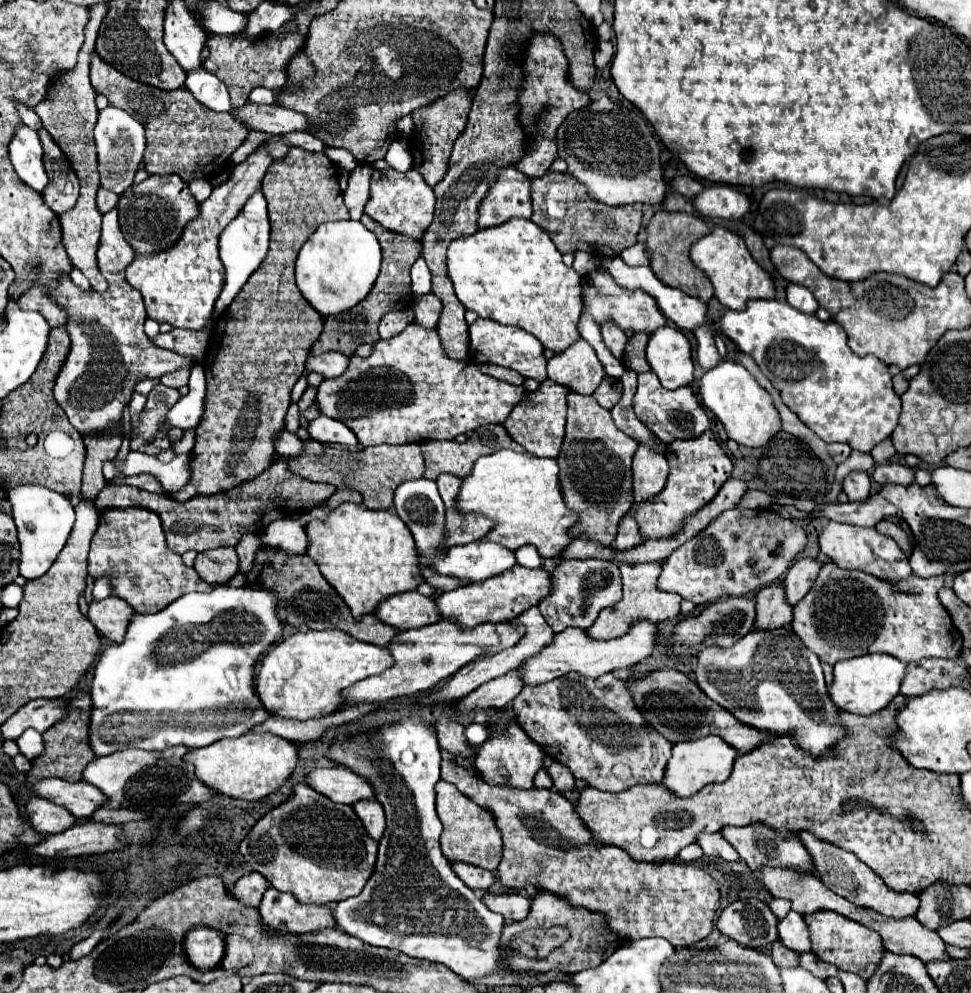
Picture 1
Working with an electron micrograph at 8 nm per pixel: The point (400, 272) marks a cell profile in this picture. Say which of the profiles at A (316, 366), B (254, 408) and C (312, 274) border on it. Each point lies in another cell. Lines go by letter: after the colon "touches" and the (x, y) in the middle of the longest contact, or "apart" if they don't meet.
A: touches (331, 350)
B: touches (318, 336)
C: touches (378, 272)

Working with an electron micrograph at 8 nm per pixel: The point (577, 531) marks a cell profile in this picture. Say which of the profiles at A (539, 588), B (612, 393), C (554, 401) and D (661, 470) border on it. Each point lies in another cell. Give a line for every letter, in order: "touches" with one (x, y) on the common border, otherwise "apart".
A: apart
B: touches (600, 404)
C: touches (564, 424)
D: touches (632, 474)

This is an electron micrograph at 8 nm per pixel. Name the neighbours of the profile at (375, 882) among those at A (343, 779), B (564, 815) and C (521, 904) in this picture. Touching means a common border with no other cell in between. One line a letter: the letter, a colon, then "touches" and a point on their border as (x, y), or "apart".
A: touches (360, 777)
B: touches (440, 764)
C: touches (491, 909)

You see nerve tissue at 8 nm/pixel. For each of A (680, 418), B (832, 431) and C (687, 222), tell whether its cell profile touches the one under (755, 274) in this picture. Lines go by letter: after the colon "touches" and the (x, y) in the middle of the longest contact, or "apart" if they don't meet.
A: apart
B: touches (748, 300)
C: touches (696, 266)

